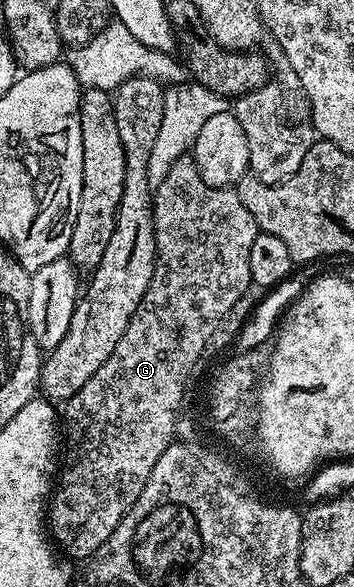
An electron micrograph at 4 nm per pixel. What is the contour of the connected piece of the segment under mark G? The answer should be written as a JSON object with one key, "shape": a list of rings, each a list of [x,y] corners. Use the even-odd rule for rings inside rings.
{"shape":[[[185,154],[175,161],[172,169],[168,169],[164,181],[160,181],[152,198],[157,253],[157,258],[154,260],[152,281],[148,285],[136,313],[132,313],[132,321],[128,321],[128,329],[124,329],[124,337],[120,337],[116,349],[112,349],[112,357],[108,357],[108,361],[104,361],[104,365],[100,365],[100,369],[96,369],[96,373],[92,373],[92,377],[88,377],[88,381],[84,381],[84,389],[80,389],[77,395],[65,400],[64,403],[64,407],[66,407],[66,415],[64,411],[64,443],[65,446],[67,443],[70,448],[67,451],[65,448],[64,463],[66,459],[66,468],[63,469],[62,476],[60,476],[61,471],[57,476],[56,490],[48,503],[48,531],[53,542],[74,561],[77,559],[89,560],[96,554],[110,540],[118,522],[125,517],[128,509],[132,509],[132,505],[140,497],[140,493],[152,473],[152,465],[156,465],[156,461],[160,461],[160,453],[164,453],[164,449],[168,449],[170,444],[174,442],[170,437],[171,420],[174,417],[174,408],[178,405],[178,397],[182,392],[183,379],[186,379],[191,363],[194,363],[195,356],[201,349],[207,349],[211,346],[214,330],[220,325],[221,319],[232,309],[232,305],[235,305],[236,301],[243,296],[251,282],[248,252],[252,249],[252,241],[256,241],[260,232],[252,213],[248,213],[248,209],[244,209],[244,201],[240,201],[237,190],[208,185],[208,181],[204,181],[204,177],[200,177],[193,158],[189,154]]]}

